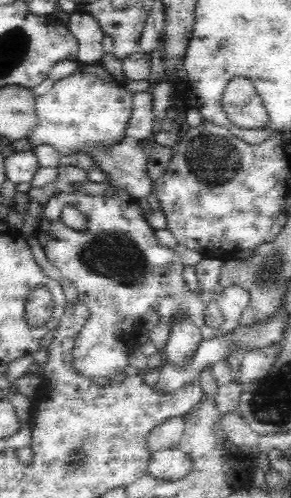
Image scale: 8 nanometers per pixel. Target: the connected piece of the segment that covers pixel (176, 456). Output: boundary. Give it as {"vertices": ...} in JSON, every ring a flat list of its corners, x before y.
{"vertices":[[178,446,157,450,151,454,147,477,159,482,180,480,191,471,192,466,194,466,192,458]]}

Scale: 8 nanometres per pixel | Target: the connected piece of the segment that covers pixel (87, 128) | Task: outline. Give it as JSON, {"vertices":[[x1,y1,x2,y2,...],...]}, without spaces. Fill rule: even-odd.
{"vertices":[[100,61,78,64,76,72,58,80,42,96,35,98,37,123,28,136,32,147,50,144,61,154,80,153,86,147,119,143,132,114,133,94,111,76]]}

